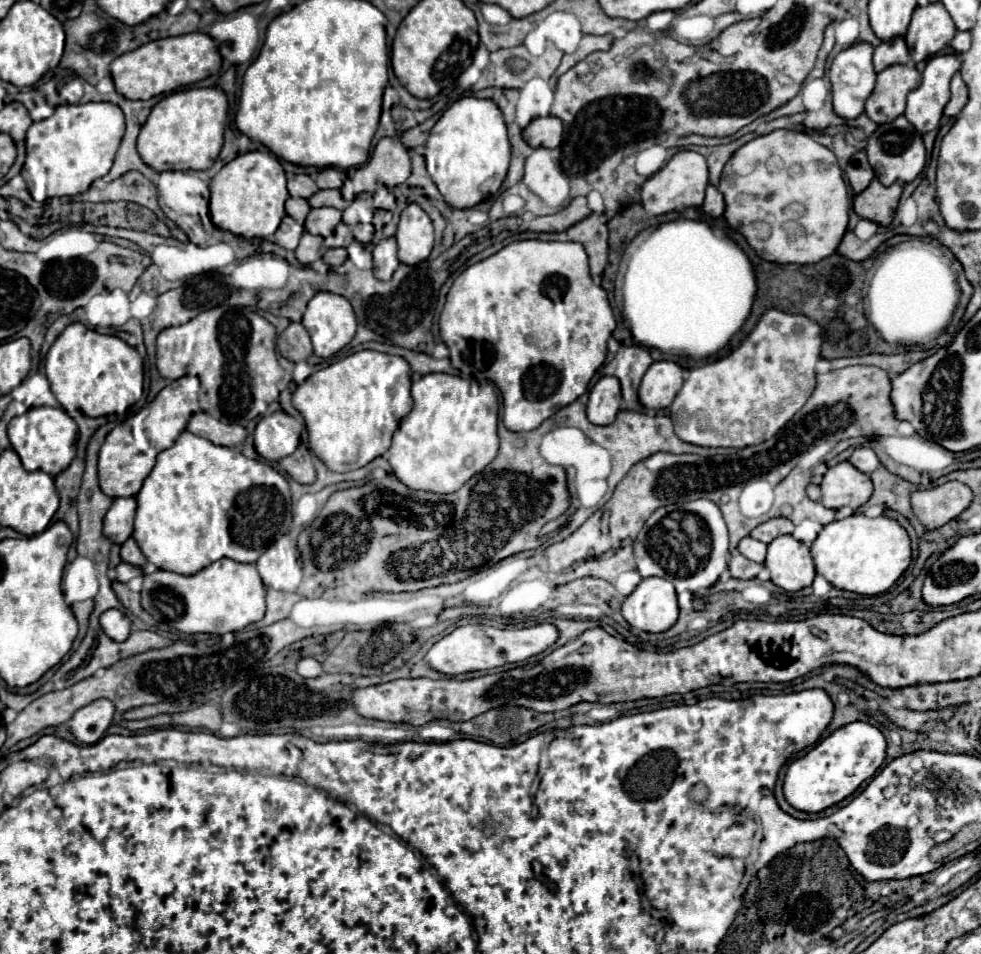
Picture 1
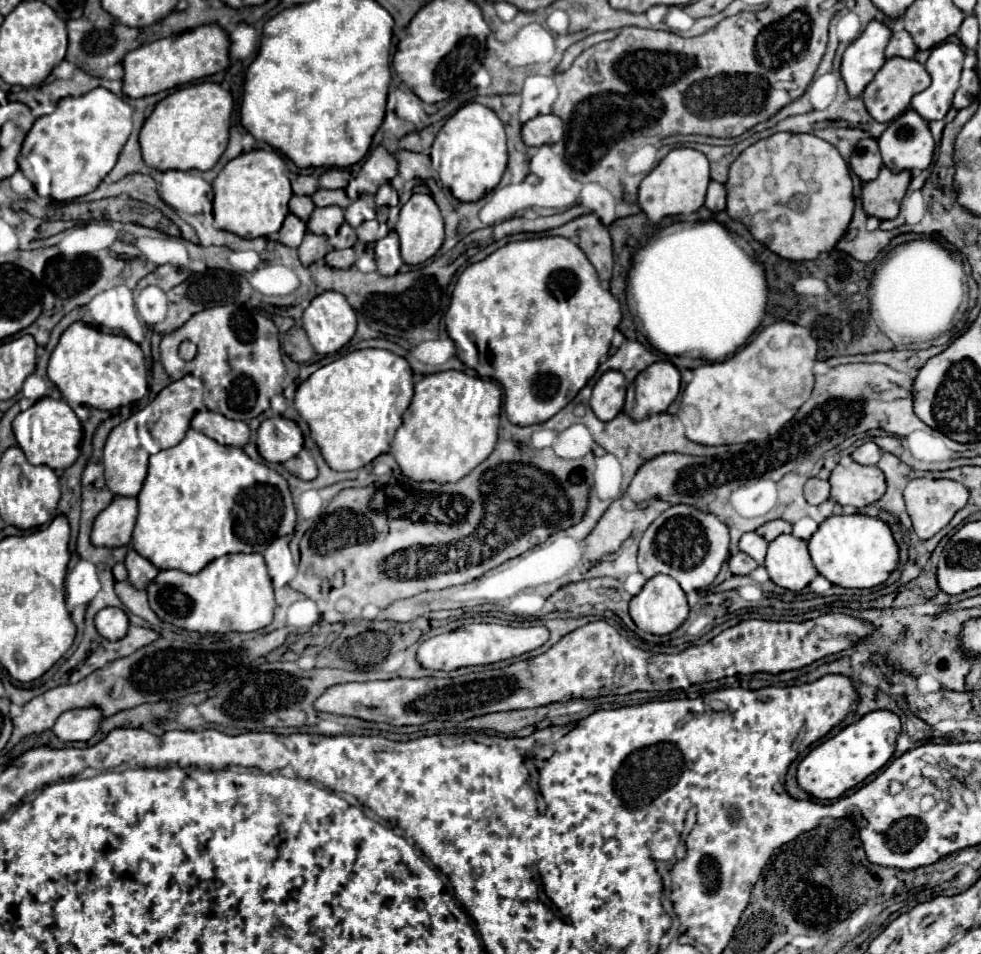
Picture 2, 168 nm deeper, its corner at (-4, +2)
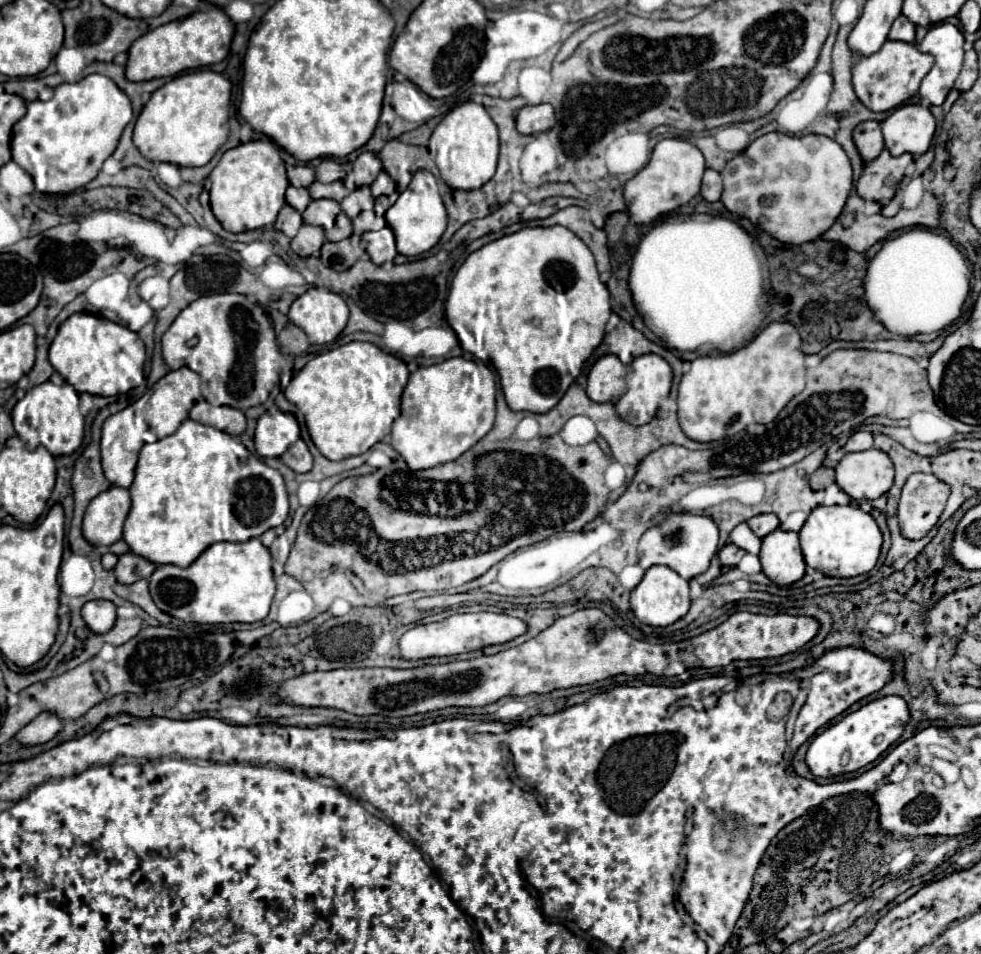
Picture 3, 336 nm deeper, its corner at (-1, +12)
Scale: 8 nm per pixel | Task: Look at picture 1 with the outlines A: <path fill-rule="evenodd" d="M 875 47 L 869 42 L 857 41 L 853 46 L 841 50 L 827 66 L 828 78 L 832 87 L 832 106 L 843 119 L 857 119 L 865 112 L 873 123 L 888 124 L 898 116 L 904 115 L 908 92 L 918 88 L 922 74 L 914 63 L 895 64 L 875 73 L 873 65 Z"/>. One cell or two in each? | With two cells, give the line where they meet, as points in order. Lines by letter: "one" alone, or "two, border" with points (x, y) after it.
A: two, border (877, 73), (873, 89), (864, 100), (864, 111)

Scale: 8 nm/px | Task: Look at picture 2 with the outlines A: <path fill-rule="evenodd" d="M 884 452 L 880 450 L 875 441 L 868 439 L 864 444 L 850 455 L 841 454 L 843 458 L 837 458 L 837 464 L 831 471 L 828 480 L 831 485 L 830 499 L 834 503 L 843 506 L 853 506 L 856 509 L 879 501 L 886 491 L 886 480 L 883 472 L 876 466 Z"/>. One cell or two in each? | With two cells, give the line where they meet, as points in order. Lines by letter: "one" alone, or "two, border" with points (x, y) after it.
A: two, border (850, 457), (861, 464), (875, 465)

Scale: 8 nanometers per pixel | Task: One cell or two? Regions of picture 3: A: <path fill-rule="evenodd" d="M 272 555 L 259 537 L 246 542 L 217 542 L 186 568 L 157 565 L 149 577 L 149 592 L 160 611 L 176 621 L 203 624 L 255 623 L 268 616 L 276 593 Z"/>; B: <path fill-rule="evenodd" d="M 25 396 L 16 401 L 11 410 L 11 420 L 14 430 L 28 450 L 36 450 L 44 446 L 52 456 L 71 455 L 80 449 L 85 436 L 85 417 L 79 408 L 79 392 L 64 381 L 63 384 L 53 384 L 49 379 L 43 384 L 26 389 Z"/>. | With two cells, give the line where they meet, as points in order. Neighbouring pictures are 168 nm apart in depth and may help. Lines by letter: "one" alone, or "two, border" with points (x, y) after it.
A: one
B: one

